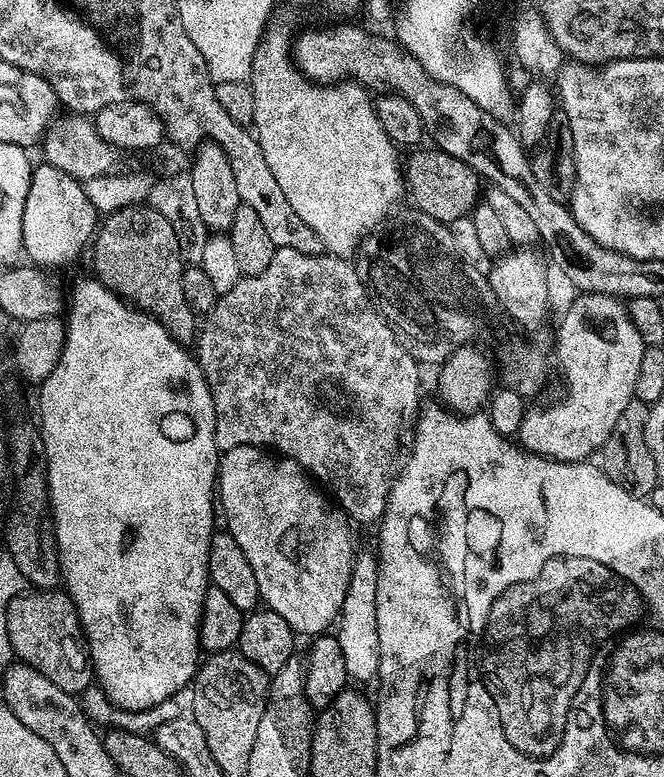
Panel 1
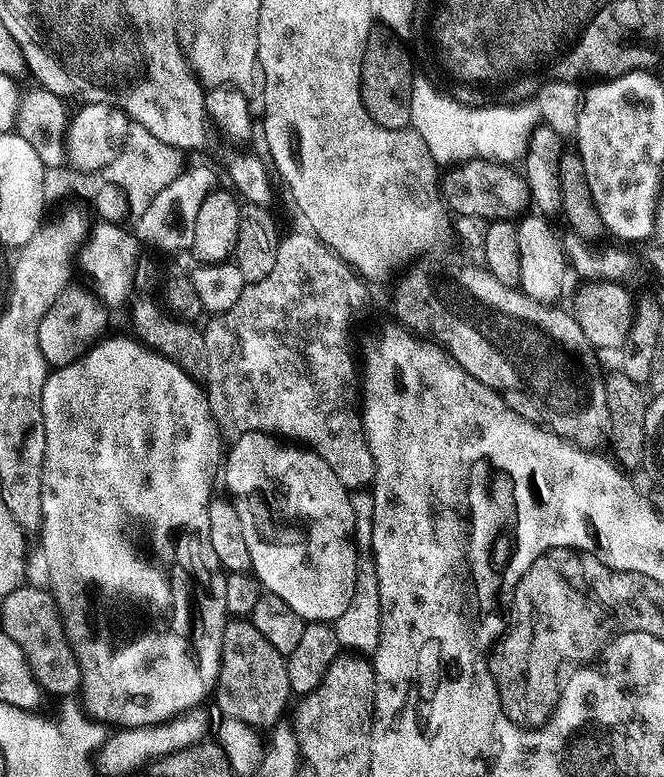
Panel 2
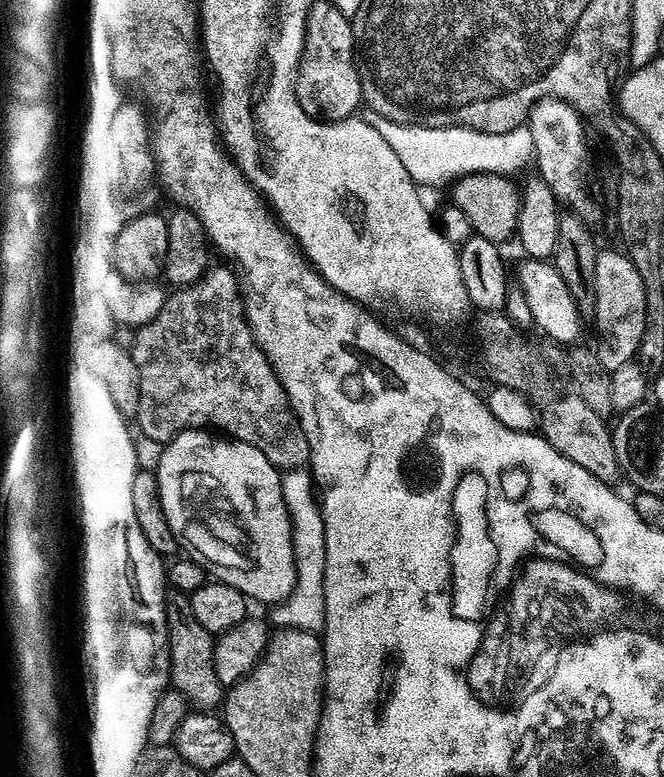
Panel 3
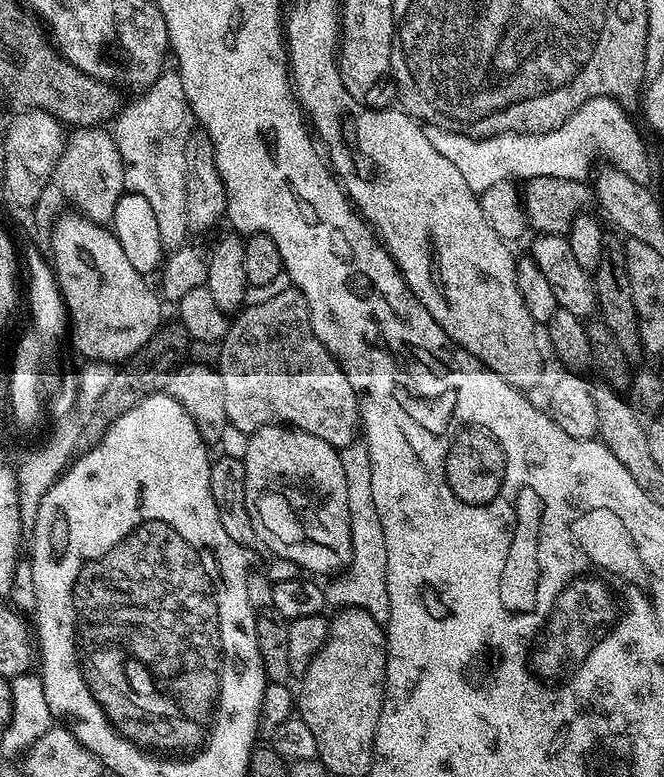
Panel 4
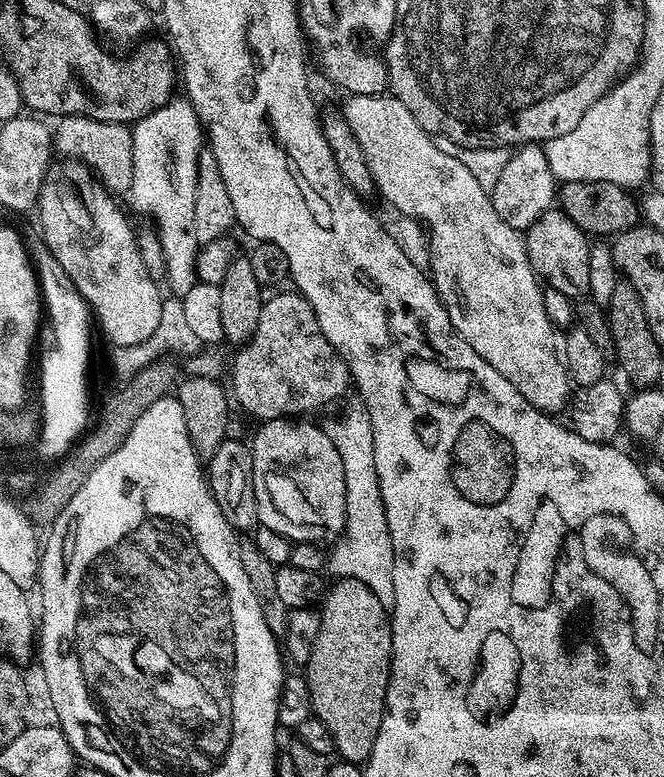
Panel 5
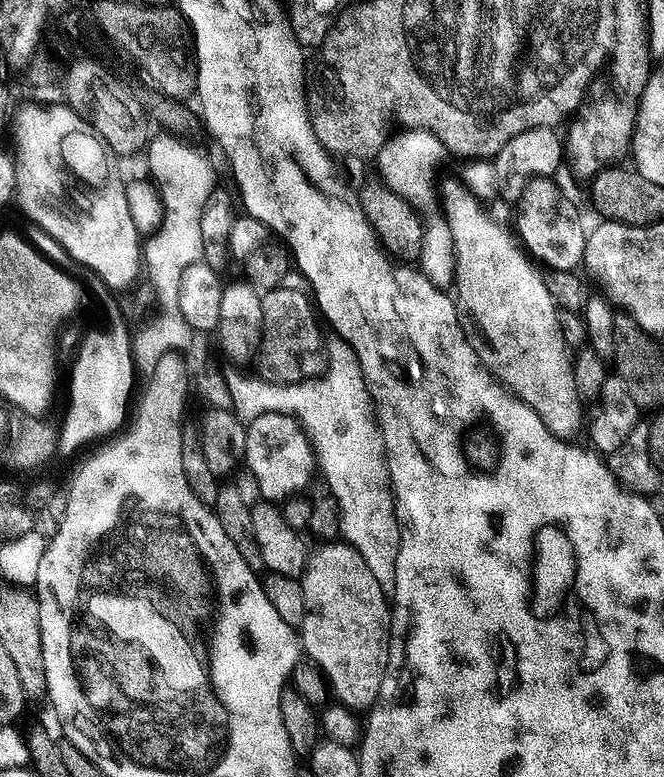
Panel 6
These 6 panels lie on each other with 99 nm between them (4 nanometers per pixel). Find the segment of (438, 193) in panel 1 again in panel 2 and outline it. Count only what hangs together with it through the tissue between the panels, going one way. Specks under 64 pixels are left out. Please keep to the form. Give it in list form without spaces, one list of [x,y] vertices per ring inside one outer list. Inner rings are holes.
[[[466,160],[457,163],[456,168],[452,168],[442,176],[442,195],[445,204],[457,217],[479,216],[484,222],[491,221],[515,221],[529,211],[530,193],[527,184],[519,175],[516,176],[505,163],[494,160]]]

